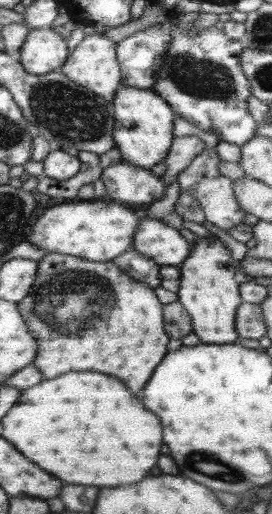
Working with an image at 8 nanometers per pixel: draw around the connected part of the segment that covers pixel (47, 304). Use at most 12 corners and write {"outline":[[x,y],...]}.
{"outline":[[48,252],[16,304],[43,379],[144,389],[163,303],[113,261]]}

